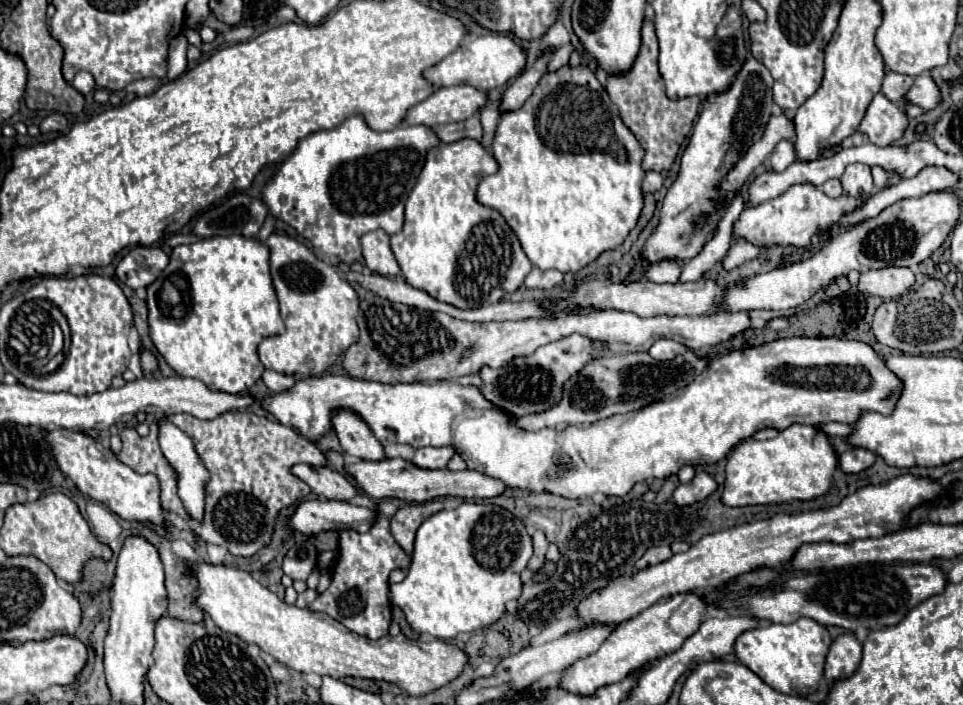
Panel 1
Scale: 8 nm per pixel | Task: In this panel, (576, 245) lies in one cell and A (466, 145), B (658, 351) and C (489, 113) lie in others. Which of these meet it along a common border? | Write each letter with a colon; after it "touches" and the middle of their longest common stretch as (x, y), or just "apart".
A: touches (498, 210)
B: apart
C: touches (495, 130)

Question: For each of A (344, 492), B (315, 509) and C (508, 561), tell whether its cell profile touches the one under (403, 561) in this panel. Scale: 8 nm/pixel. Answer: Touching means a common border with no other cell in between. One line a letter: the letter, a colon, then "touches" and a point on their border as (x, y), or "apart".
A: apart
B: touches (358, 530)
C: touches (389, 596)

